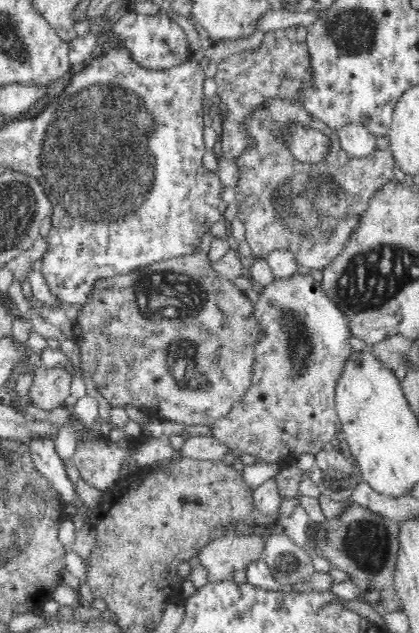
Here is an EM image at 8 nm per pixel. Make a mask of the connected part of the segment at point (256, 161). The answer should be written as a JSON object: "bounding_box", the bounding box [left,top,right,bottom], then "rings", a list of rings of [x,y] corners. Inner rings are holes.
{"bounding_box":[234,98,396,269],"rings":[[[289,98],[264,100],[262,107],[254,109],[246,117],[242,128],[246,140],[252,145],[246,147],[240,157],[235,157],[238,165],[238,179],[234,185],[235,208],[236,217],[244,224],[246,242],[253,256],[266,259],[276,249],[285,250],[290,251],[298,264],[311,269],[321,269],[344,247],[347,235],[357,227],[358,215],[365,210],[371,195],[393,176],[393,168],[396,165],[394,155],[390,150],[378,149],[368,155],[362,155],[362,158],[348,155],[341,147],[336,130],[322,121],[314,120],[299,104],[291,103]],[[289,124],[314,126],[318,133],[328,135],[331,140],[331,153],[327,159],[317,164],[307,164],[296,159],[285,139],[285,130]]]}

